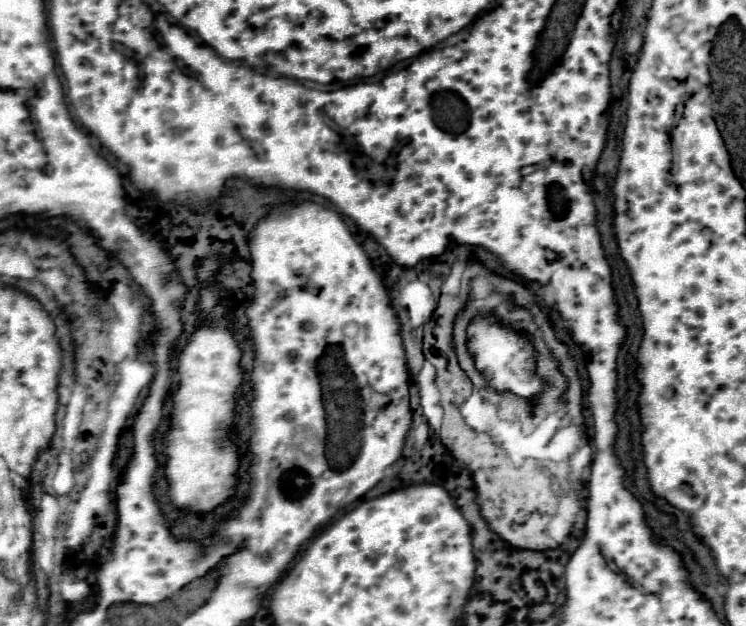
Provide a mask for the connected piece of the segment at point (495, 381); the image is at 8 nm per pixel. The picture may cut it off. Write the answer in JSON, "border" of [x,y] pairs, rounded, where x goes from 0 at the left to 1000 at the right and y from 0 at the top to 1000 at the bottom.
{"border":[[[639,506],[629,522],[629,558],[637,570],[637,583],[642,593],[655,599],[655,615],[666,625],[685,625],[696,634],[712,634],[720,625],[725,625],[725,609],[714,596],[714,554],[704,548],[701,538],[696,538],[690,529],[672,522],[661,513]]]}

